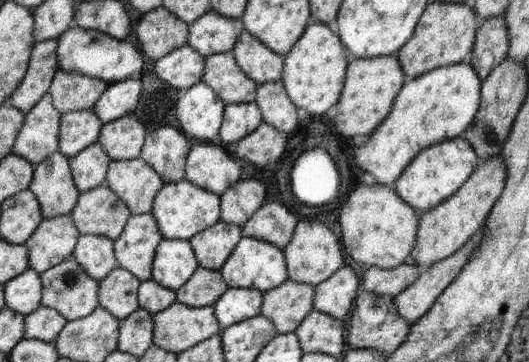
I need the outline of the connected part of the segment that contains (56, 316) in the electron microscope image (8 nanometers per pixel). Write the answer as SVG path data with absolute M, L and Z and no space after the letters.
M41 305L32 313L25 315L24 338L53 342L66 324L67 319L60 312Z

